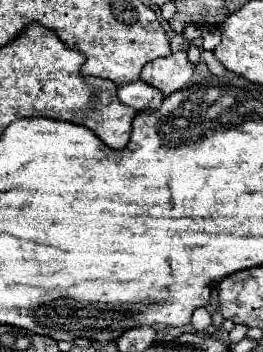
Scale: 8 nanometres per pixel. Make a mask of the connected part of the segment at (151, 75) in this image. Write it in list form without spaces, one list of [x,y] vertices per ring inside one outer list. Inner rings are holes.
[[[172,52],[166,58],[156,58],[148,62],[142,70],[142,80],[160,88],[162,94],[172,94],[176,90],[182,90],[194,72],[194,64],[188,60],[188,52]]]

